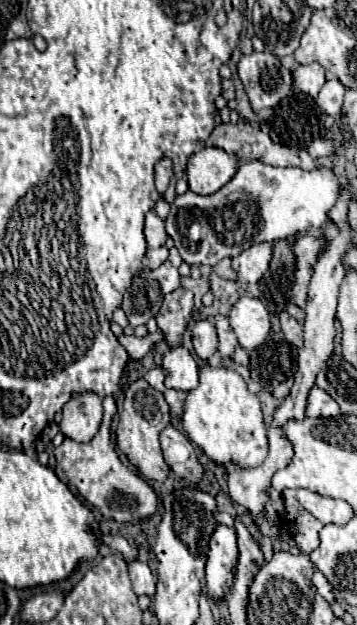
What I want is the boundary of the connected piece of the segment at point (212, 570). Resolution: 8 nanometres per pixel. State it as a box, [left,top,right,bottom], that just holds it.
[206,525,238,599]

